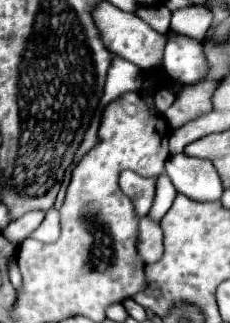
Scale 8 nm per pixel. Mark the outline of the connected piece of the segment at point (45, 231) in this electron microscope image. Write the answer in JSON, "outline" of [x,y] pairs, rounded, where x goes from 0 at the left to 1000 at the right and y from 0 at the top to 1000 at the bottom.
{"outline":[[[213,647],[196,666],[196,684],[135,721],[143,740],[187,752],[230,752],[257,734],[257,653]]]}

